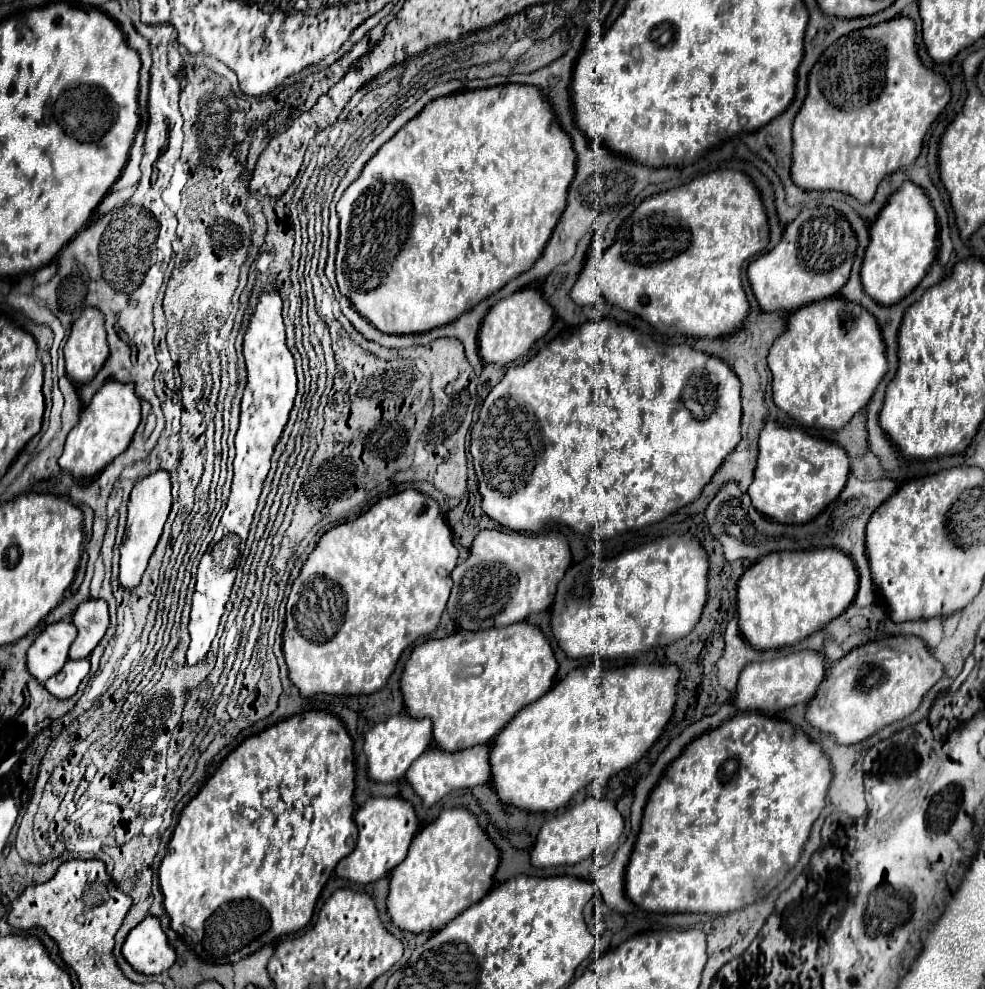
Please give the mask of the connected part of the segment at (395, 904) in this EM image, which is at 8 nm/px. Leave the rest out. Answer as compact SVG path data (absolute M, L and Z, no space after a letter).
M467 807L445 809L433 823L417 833L405 861L391 873L387 897L391 921L409 933L435 933L443 929L451 919L489 893L499 861L499 847L489 839Z

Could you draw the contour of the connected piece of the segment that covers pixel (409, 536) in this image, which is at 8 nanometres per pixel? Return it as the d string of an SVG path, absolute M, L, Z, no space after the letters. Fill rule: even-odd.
M407 489L407 491L395 493L391 497L385 497L379 503L375 503L365 515L357 517L355 521L337 525L331 531L327 531L319 539L319 543L315 545L315 549L309 555L309 559L305 561L297 581L293 583L289 599L287 599L287 617L285 617L285 629L283 629L283 655L285 655L285 663L289 667L289 679L299 689L299 693L303 697L311 697L311 695L317 695L317 693L329 693L329 695L369 695L369 693L379 691L387 683L387 679L391 677L391 673L393 673L401 653L411 643L415 643L419 637L431 635L437 629L441 613L445 611L447 599L449 599L451 589L453 589L451 571L455 569L457 561L459 561L459 551L453 545L451 529L445 523L437 501L433 497L429 497L429 495L423 495L423 493L415 491L415 489Z

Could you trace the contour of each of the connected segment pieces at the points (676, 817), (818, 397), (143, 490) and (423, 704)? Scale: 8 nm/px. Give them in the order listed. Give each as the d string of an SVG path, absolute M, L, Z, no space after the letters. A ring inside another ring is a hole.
M737 713L735 717L723 721L719 727L709 729L707 733L703 733L701 737L691 741L685 747L685 751L665 769L663 775L665 777L657 783L657 787L653 789L653 793L649 795L649 801L645 805L641 831L639 831L637 841L635 841L633 855L631 855L631 861L627 865L627 873L625 873L627 897L639 909L655 911L655 913L713 913L713 915L719 915L719 913L737 911L749 903L761 899L763 895L767 895L789 873L789 869L793 869L795 863L799 861L799 855L801 855L801 851L809 839L811 825L817 821L821 809L825 807L825 795L827 795L829 785L833 781L831 761L817 741L813 741L801 729L793 727L789 721L761 715L761 713ZM751 725L757 727L757 735L751 743L745 745L741 739Z
M839 295L797 309L791 315L783 335L769 349L767 361L773 373L775 405L789 413L797 423L821 429L843 429L855 413L867 407L879 381L887 373L885 343L875 317L861 305L845 301Z
M159 469L159 471L151 473L149 477L137 481L137 485L131 491L127 529L125 529L125 537L121 543L121 561L119 561L119 569L121 569L119 581L127 589L133 589L139 585L141 575L147 567L147 561L153 555L155 545L161 537L163 525L169 517L169 511L171 511L171 479L169 477L171 477L169 471Z
M517 623L487 631L457 631L445 639L431 639L417 645L405 663L401 691L405 709L411 717L429 717L433 721L433 739L445 751L461 751L481 743L491 743L499 731L527 705L543 697L557 673L557 659L547 637L533 623Z

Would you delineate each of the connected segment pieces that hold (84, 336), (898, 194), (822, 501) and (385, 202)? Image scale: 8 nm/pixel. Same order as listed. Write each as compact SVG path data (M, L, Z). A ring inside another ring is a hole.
M85 307L73 323L69 339L63 347L65 369L73 383L89 383L109 357L103 315L95 307Z
M905 181L889 197L875 223L871 225L871 239L861 267L861 283L865 293L869 293L869 297L881 305L899 303L927 275L927 269L937 257L937 247L939 229L935 209L919 185Z
M767 421L761 435L759 435L759 459L757 459L757 469L755 469L755 479L749 487L749 497L753 501L753 507L779 523L807 523L813 517L817 517L833 499L839 497L843 487L847 485L851 461L847 457L845 447L809 437L801 429L787 429L781 425L775 425L775 421Z
M499 85L475 91L457 91L449 97L439 97L429 101L425 109L365 165L361 177L343 193L337 203L337 215L341 219L341 235L339 235L339 251L337 251L337 285L341 293L345 293L355 309L381 333L389 335L409 335L409 333L425 333L429 329L447 325L455 321L461 313L473 309L481 299L493 295L497 289L507 285L513 277L525 273L539 259L545 243L549 241L555 225L559 223L565 207L567 207L567 189L575 177L575 151L571 137L561 129L553 107L543 97L541 89L533 85Z

